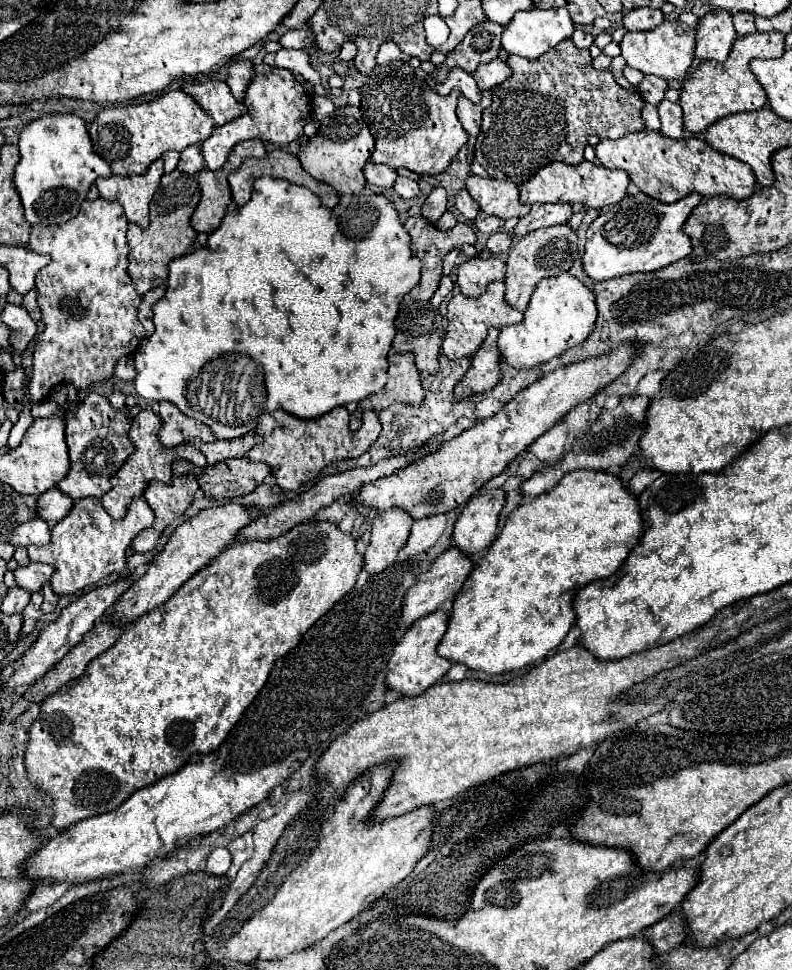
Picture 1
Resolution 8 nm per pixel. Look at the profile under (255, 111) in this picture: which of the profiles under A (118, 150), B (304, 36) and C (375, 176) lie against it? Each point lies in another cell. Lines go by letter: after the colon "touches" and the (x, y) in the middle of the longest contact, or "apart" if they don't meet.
A: touches (208, 136)
B: apart
C: apart

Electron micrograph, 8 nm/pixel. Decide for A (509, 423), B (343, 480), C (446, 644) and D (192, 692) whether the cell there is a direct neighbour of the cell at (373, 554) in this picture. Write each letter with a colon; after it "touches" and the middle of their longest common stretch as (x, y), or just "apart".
A: touches (400, 509)
B: apart
C: apart
D: touches (362, 561)

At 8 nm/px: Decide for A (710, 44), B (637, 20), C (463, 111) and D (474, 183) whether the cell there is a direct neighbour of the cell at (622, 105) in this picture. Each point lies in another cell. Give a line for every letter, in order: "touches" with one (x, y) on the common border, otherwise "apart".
A: apart
B: apart
C: touches (484, 111)
D: touches (495, 178)

